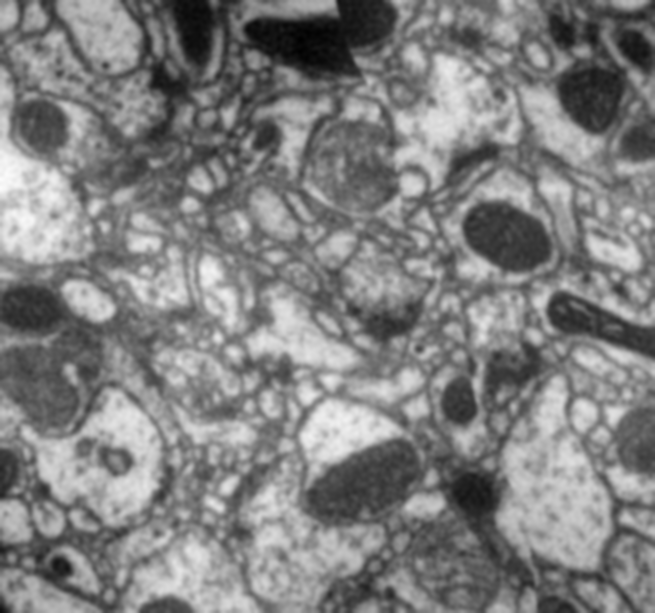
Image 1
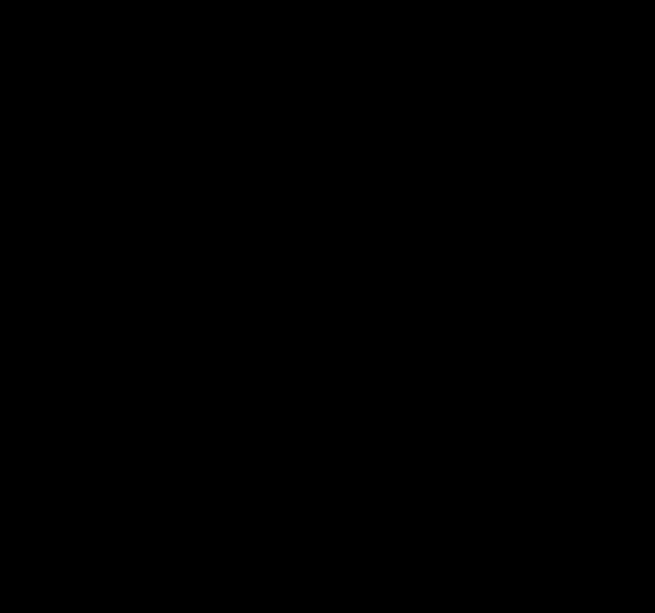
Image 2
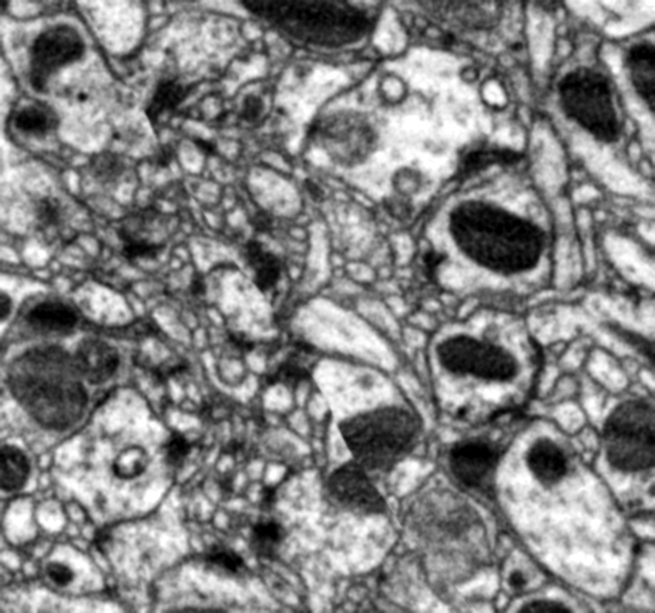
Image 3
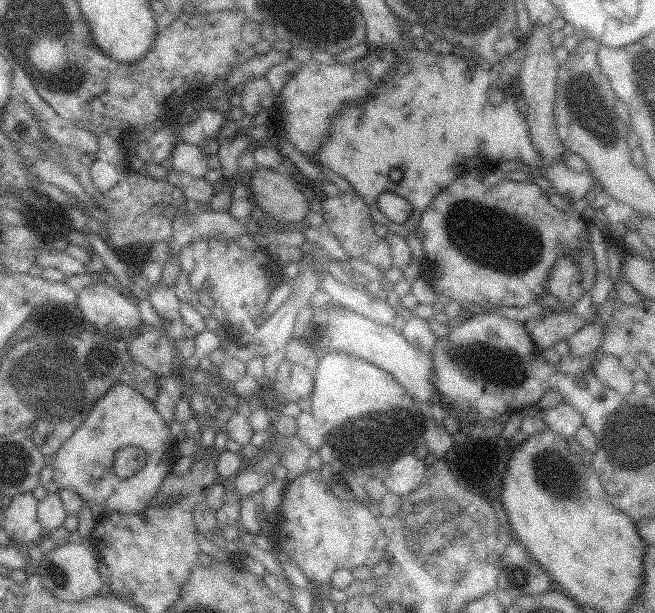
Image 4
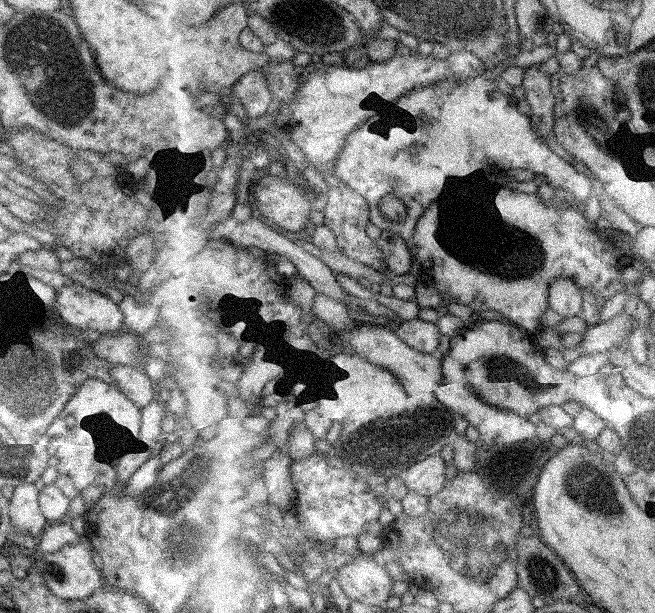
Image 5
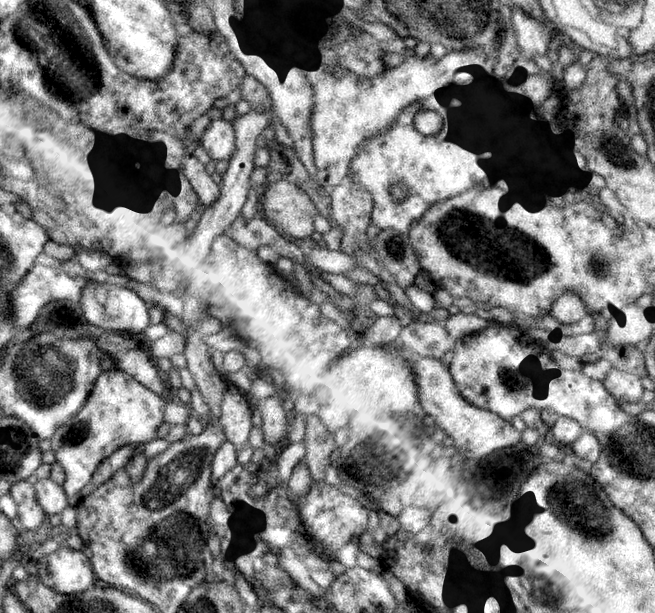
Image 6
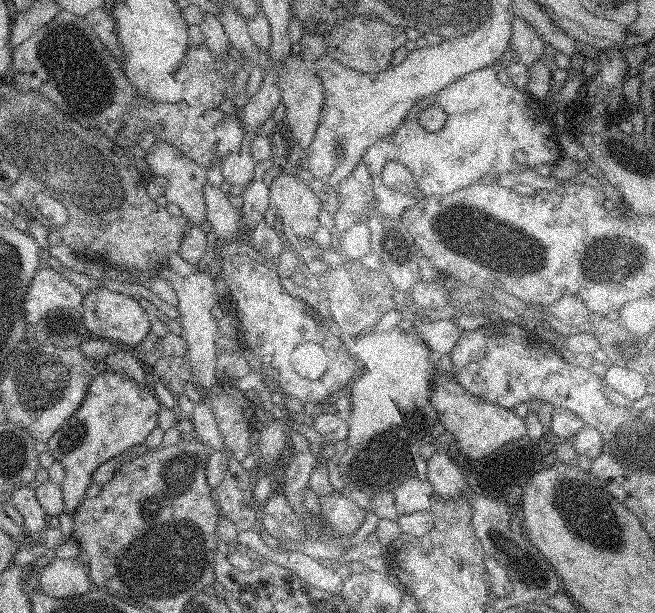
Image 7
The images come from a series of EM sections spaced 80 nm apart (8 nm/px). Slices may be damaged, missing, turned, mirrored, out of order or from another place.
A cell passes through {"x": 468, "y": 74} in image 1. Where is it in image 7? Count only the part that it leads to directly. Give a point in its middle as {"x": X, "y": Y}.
{"x": 491, "y": 129}

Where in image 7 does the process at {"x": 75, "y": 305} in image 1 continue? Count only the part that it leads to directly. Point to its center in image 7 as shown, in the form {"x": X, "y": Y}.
{"x": 111, "y": 316}

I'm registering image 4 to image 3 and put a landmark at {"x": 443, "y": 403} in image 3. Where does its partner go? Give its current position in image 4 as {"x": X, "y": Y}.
{"x": 442, "y": 404}

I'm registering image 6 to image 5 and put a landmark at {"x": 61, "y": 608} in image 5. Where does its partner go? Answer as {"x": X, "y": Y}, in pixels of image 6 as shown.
{"x": 57, "y": 606}

